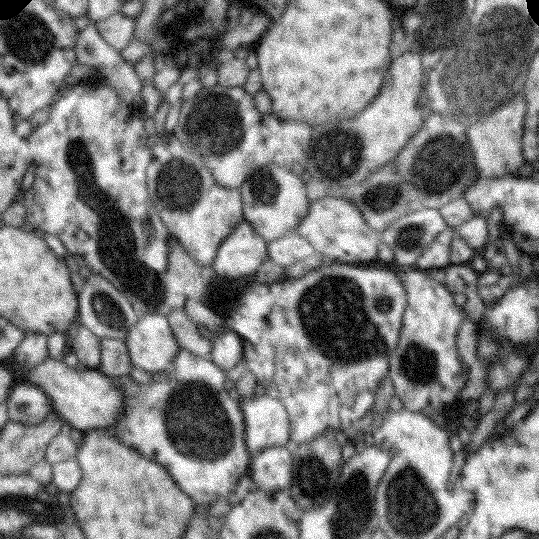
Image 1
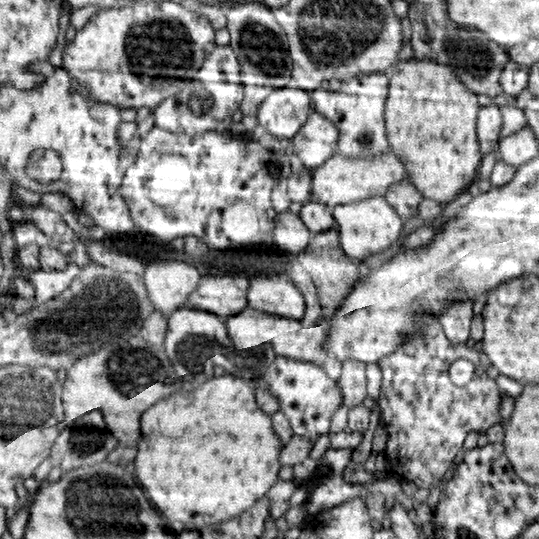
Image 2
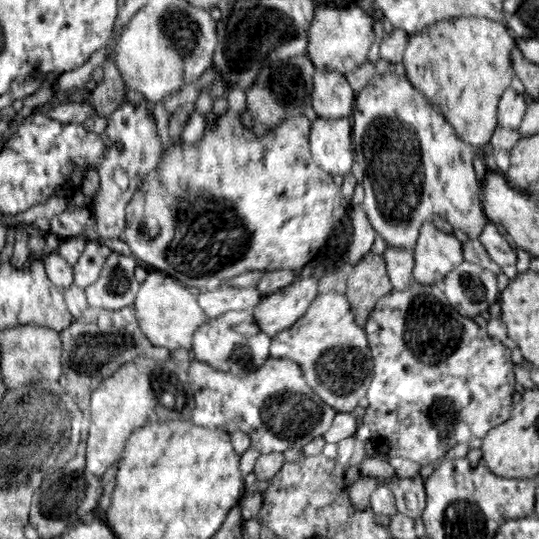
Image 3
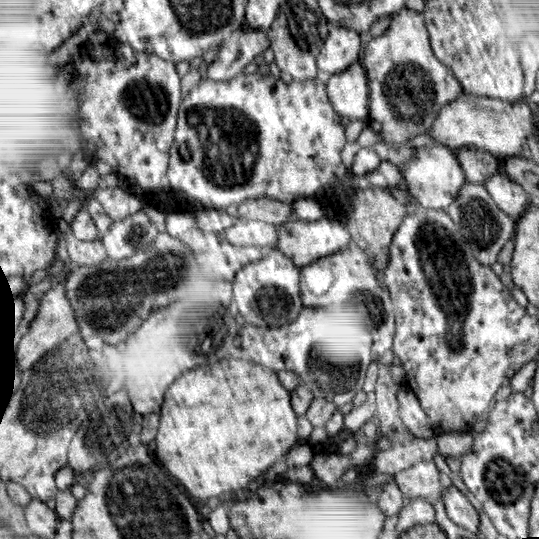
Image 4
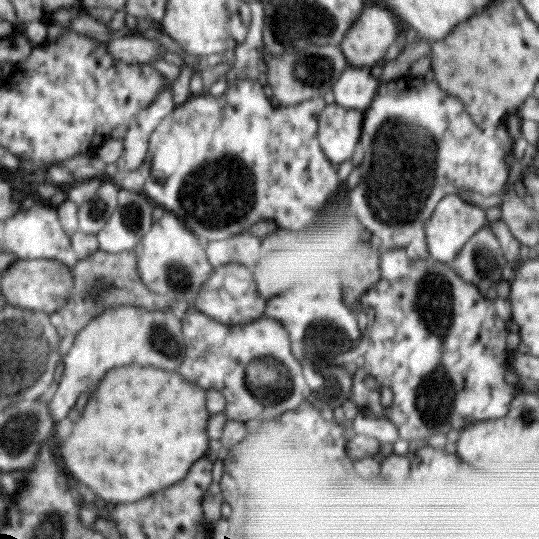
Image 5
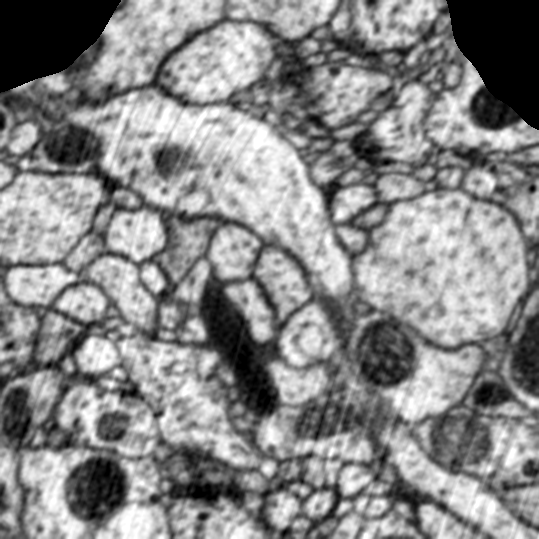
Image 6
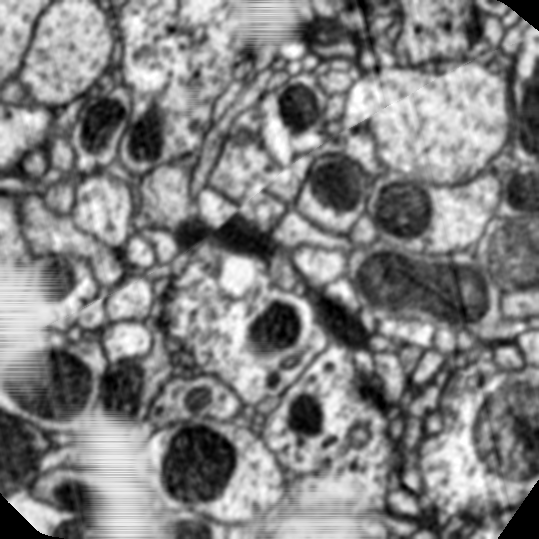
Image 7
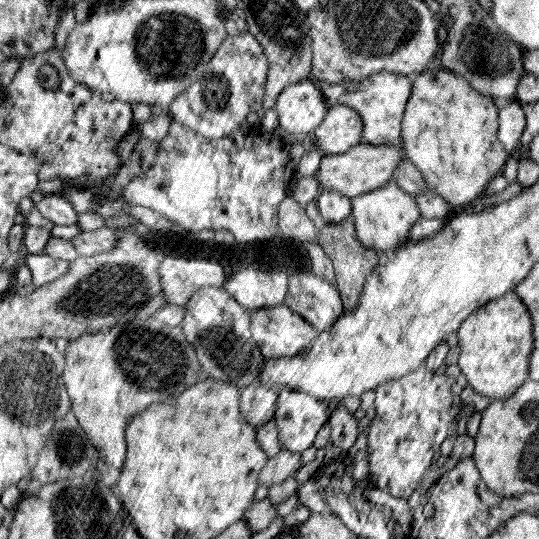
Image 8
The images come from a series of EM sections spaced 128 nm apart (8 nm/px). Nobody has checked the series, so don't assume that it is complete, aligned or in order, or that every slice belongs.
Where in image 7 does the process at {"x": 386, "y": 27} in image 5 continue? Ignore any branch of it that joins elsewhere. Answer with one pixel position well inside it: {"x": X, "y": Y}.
{"x": 47, "y": 379}

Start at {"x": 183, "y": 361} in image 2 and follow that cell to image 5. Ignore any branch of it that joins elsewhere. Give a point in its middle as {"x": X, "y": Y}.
{"x": 231, "y": 297}

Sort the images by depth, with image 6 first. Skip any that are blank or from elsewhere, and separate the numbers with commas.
6, 8, 2, 7, 4, 1, 3, 5

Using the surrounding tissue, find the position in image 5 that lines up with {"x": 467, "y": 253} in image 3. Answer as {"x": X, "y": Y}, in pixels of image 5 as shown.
{"x": 481, "y": 225}

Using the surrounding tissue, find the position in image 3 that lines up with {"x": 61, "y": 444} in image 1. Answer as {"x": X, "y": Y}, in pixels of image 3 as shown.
{"x": 513, "y": 151}

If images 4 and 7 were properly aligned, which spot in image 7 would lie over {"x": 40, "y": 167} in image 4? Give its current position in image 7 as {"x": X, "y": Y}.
{"x": 423, "y": 437}

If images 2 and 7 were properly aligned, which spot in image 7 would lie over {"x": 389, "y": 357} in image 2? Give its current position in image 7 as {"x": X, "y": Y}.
{"x": 201, "y": 102}

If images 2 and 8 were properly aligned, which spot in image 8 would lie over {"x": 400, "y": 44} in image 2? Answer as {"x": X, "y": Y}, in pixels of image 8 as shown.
{"x": 423, "y": 44}

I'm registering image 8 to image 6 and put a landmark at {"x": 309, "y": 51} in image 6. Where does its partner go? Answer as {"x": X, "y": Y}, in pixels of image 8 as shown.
{"x": 459, "y": 431}

